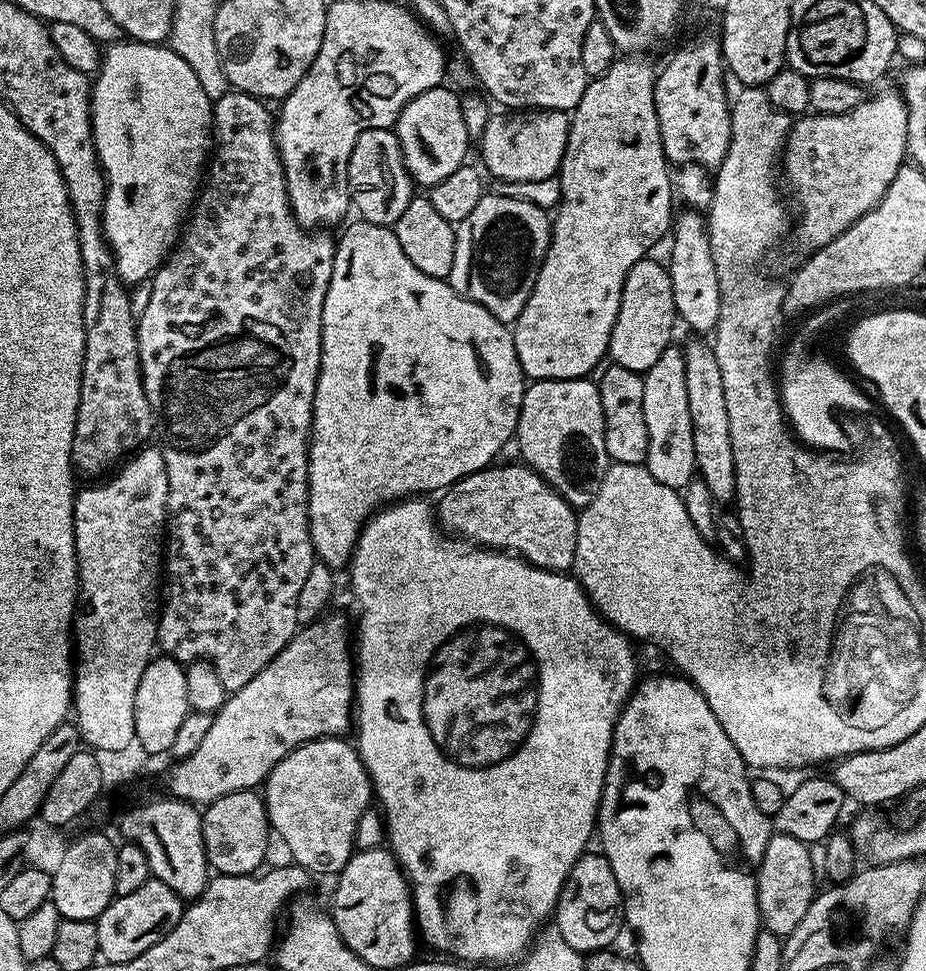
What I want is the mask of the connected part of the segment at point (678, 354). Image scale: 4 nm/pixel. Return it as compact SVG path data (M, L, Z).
M670 346L662 350L662 358L658 358L658 362L654 362L654 366L650 366L650 370L643 373L643 377L642 414L646 414L646 430L648 431L646 467L650 474L664 486L683 490L697 475L694 458L694 430L690 426L690 405L686 398L686 358L683 347Z

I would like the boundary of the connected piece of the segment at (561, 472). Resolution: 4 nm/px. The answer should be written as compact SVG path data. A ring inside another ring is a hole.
M588 378L531 381L524 390L514 433L515 443L516 440L520 443L519 459L577 510L594 502L610 465L600 389L590 381Z

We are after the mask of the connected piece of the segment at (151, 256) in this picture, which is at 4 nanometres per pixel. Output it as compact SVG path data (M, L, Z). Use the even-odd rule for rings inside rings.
M131 38L121 39L115 44L109 44L103 49L100 70L95 73L92 85L92 141L96 147L96 157L100 159L100 169L104 172L104 239L112 250L112 259L116 275L125 285L140 284L151 281L164 261L172 254L182 236L182 229L189 219L190 213L198 199L202 188L202 177L206 172L206 165L210 160L210 149L214 144L214 129L212 127L212 105L208 100L197 75L183 61L178 53L168 46L158 44L142 44Z

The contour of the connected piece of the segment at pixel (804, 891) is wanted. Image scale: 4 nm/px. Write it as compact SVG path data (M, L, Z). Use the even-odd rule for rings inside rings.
M776 832L771 838L770 842L766 846L766 854L762 854L762 862L760 863L760 871L756 874L756 893L758 894L758 910L760 911L761 925L767 931L774 933L778 937L789 936L794 930L794 926L798 926L798 922L802 922L802 918L806 915L806 910L810 910L810 902L816 897L818 891L818 885L816 885L816 872L818 876L818 868L812 865L812 852L813 850L807 843L799 841L798 838L790 837L786 833Z

